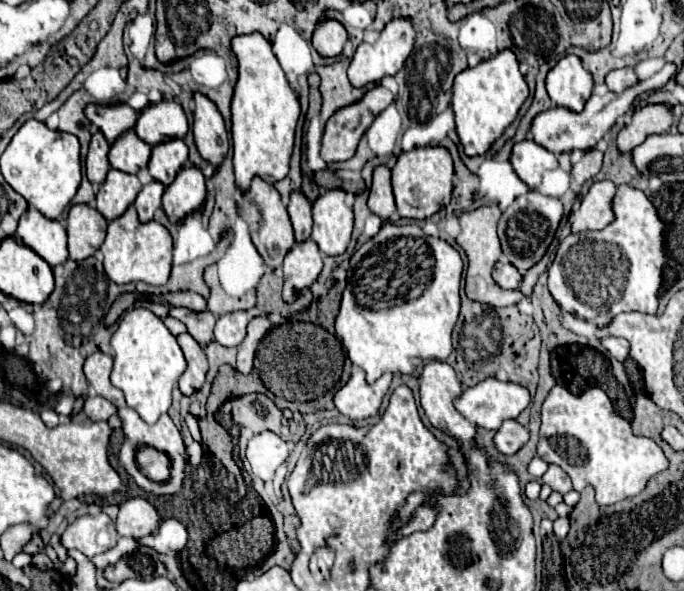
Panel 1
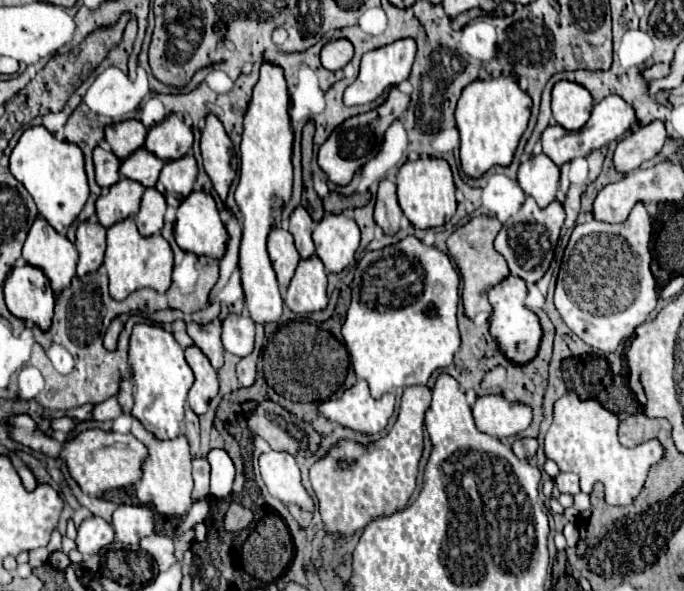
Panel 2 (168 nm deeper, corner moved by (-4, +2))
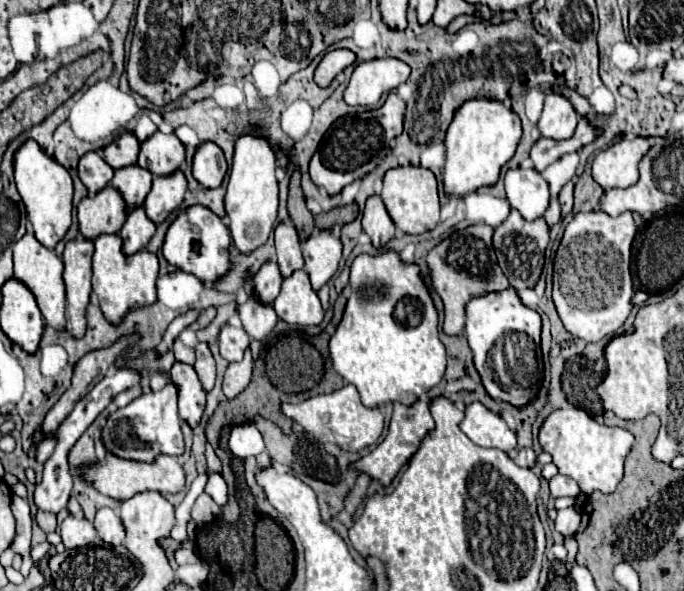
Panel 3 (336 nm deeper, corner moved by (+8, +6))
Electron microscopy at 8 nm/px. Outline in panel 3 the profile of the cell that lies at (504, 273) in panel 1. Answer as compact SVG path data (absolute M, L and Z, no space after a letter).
M512 286L504 292L476 296L466 304L466 338L482 384L494 400L524 406L536 396L544 370L540 354L540 316L520 302Z

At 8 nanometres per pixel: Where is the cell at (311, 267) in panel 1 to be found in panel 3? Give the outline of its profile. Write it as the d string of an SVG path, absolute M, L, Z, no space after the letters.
M300 270L284 278L282 290L274 300L276 314L288 324L320 324L324 310L320 298L308 284L308 272Z

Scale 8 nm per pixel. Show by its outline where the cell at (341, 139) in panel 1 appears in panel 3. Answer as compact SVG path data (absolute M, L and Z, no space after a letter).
M390 92L380 108L350 114L336 120L336 124L328 128L324 140L320 142L318 150L310 160L310 176L314 184L322 186L328 194L338 194L344 186L348 186L356 178L372 172L390 150L394 138L402 132L404 108L406 108L404 100L396 92Z

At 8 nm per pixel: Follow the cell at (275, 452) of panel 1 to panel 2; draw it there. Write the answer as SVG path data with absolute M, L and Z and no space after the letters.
M266 452L260 456L260 474L268 492L284 504L296 504L306 512L316 512L314 496L302 486L300 468L288 452Z

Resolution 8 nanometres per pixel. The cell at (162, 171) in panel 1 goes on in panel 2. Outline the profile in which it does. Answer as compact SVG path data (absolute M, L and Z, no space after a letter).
M184 156L184 160L174 160L166 164L160 172L156 190L166 198L166 204L178 208L178 204L192 194L198 176L194 156Z

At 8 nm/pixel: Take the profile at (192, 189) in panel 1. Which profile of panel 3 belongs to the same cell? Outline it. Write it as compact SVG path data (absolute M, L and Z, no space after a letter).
M196 204L196 206L182 210L174 218L174 222L170 224L166 232L162 252L164 252L164 258L172 266L194 274L202 282L214 282L230 266L228 246L230 246L230 234L228 234L228 228L222 224L222 220L214 212L208 212L208 208Z

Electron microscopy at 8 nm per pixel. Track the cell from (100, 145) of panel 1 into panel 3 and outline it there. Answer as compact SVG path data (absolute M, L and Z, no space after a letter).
M86 152L78 164L78 176L82 184L88 188L88 194L100 192L112 180L112 166L104 162L100 152Z

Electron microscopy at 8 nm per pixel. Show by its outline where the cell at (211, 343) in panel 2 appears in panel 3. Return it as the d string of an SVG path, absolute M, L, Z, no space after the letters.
M198 342L196 344L194 370L198 372L202 388L204 390L212 390L214 378L216 378L216 366L214 366L214 358L212 358L212 352L210 352L210 348L208 348L206 342Z

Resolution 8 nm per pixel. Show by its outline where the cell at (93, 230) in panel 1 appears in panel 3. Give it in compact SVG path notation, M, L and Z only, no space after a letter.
M74 238L66 242L64 250L64 284L66 284L66 314L68 330L80 338L86 330L86 304L90 298L94 242L88 238Z

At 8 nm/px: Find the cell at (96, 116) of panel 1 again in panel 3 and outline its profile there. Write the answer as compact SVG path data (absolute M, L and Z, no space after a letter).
M124 132L120 138L116 138L112 144L108 144L102 150L102 154L104 154L104 160L116 170L116 168L136 164L138 148L140 148L138 138L132 132Z

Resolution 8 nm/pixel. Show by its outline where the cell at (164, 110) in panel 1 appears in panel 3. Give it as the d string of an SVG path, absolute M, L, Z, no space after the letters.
M156 130L148 140L140 144L138 166L150 170L154 176L166 176L180 168L184 160L184 144L176 134L164 134Z

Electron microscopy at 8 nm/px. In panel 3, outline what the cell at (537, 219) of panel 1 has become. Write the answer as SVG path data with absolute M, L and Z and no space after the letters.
M512 210L510 216L500 226L496 226L492 242L494 242L498 264L502 272L508 276L510 286L514 286L516 290L534 288L544 266L544 250L548 246L548 224L544 216L540 216L540 220L528 222L520 216L520 212Z

